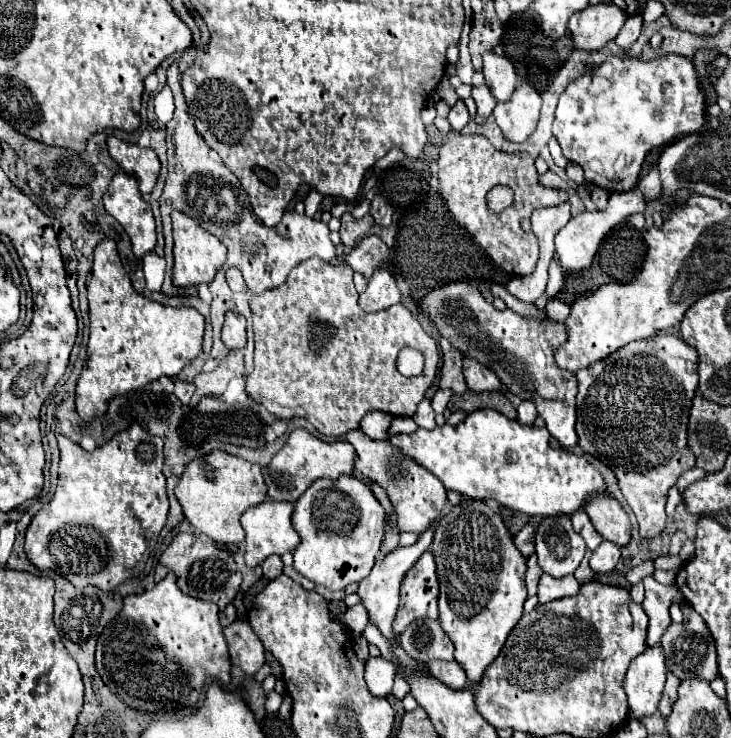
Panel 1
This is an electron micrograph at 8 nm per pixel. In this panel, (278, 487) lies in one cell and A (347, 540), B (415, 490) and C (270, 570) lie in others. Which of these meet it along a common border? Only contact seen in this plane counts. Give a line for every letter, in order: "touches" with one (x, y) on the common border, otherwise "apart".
A: touches (321, 478)
B: touches (354, 451)
C: apart

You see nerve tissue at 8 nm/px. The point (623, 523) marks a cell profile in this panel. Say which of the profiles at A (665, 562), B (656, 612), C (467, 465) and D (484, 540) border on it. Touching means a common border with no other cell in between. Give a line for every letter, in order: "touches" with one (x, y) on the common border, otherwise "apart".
A: apart
B: apart
C: touches (592, 497)
D: apart

